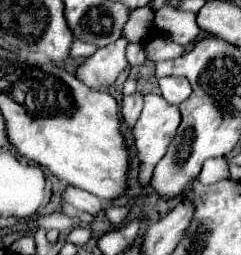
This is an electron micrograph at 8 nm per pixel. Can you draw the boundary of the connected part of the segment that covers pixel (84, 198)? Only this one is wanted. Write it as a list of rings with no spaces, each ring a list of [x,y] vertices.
[[[66,186],[64,192],[62,192],[62,200],[68,202],[68,204],[72,204],[78,210],[84,210],[84,212],[92,214],[92,216],[98,214],[102,210],[102,206],[104,206],[100,198],[88,194],[88,192],[84,192],[84,190],[76,188],[76,186]]]

